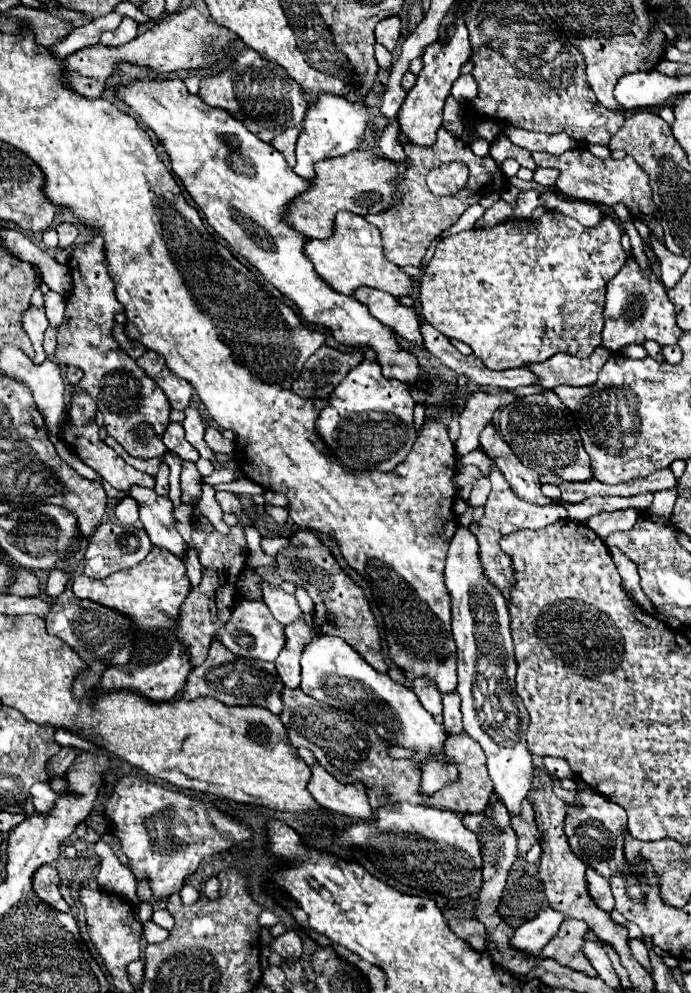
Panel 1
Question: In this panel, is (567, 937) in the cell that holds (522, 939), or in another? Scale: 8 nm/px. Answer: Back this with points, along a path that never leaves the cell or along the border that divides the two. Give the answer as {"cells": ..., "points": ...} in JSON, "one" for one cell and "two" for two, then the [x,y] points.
{"cells":"two","points":[[540,956],[543,947],[547,945],[547,943],[551,940],[551,937],[554,937],[559,932],[560,926],[562,926],[563,921],[566,918]]}

